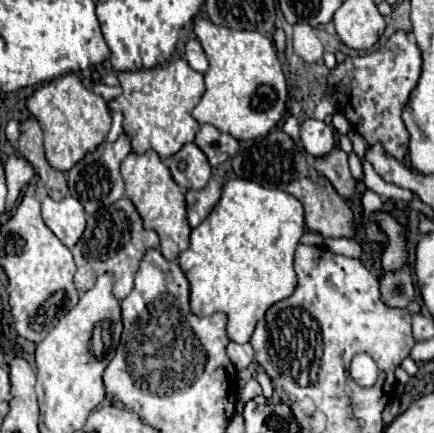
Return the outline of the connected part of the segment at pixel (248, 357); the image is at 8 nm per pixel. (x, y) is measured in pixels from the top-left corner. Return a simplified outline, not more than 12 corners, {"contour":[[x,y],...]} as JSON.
{"contour":[[230,342],[226,348],[232,364],[244,370],[254,360],[250,344]]}

